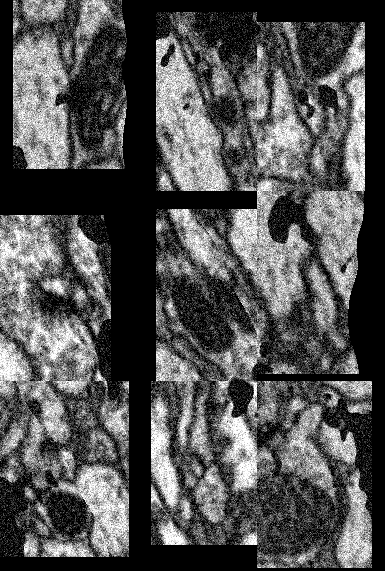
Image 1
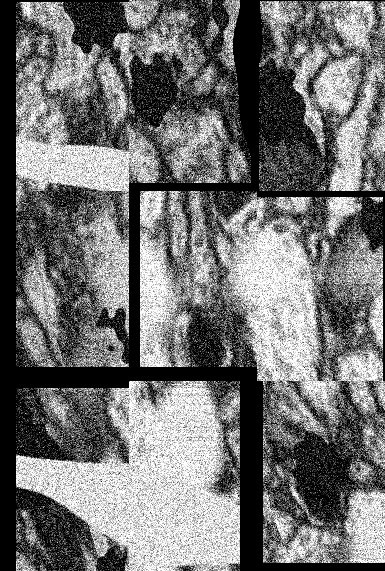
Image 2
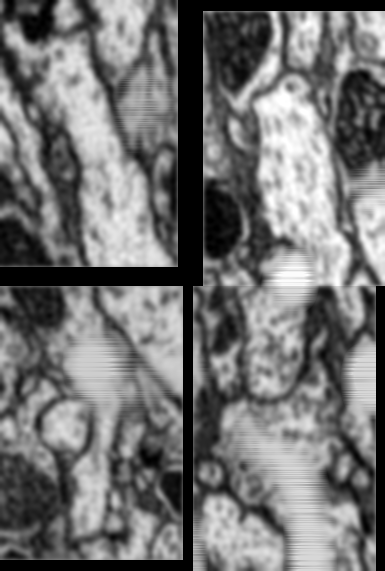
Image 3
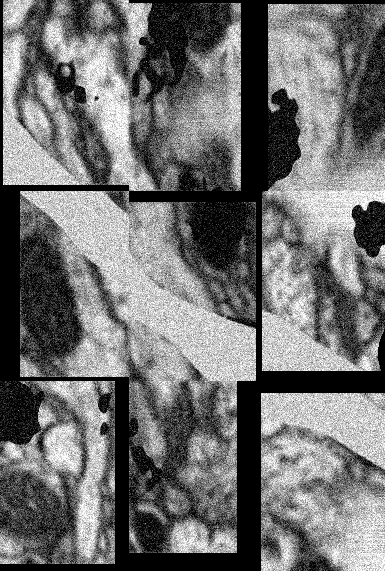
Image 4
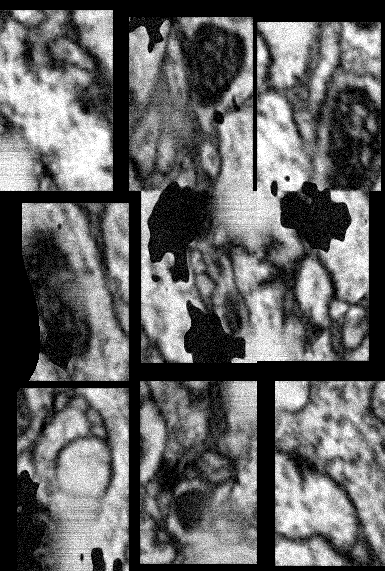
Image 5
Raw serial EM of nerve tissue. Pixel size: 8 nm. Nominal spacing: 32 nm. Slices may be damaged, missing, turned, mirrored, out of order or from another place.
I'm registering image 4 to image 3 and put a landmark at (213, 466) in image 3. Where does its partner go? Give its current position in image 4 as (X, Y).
(182, 496)

